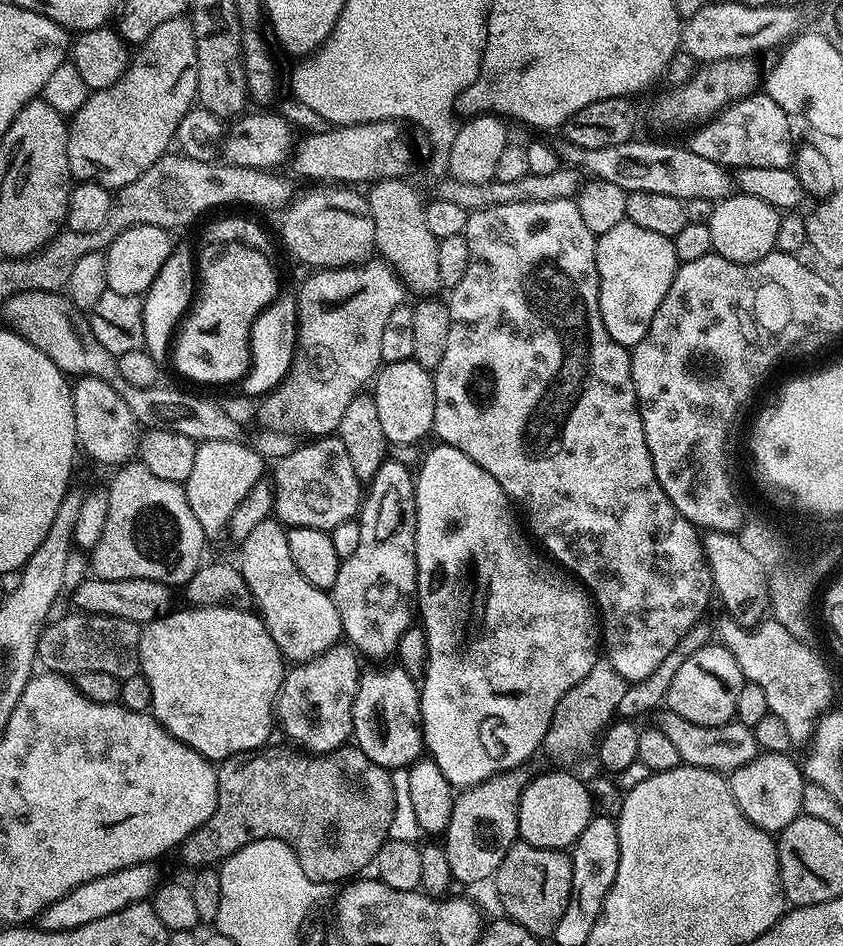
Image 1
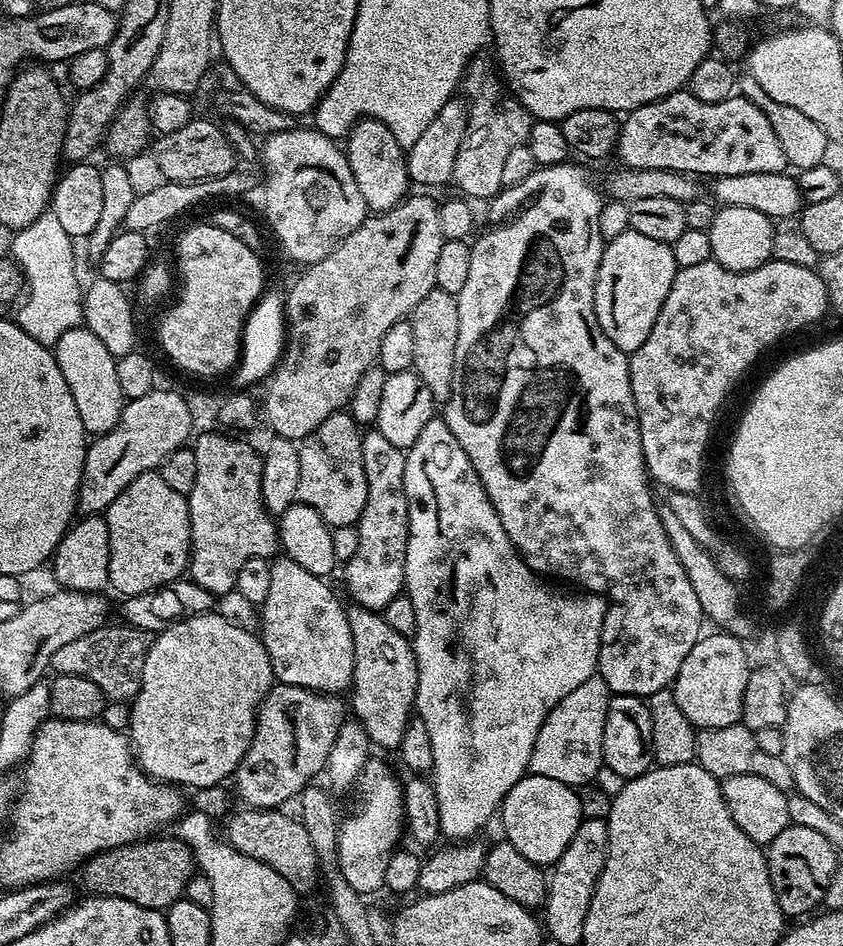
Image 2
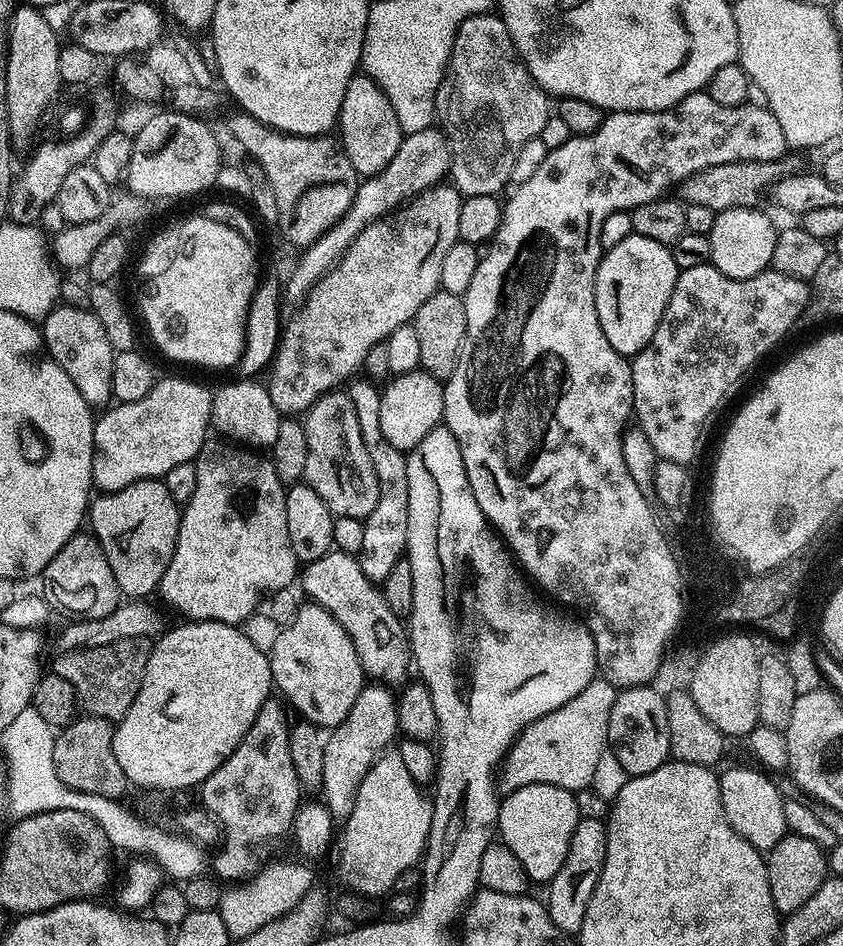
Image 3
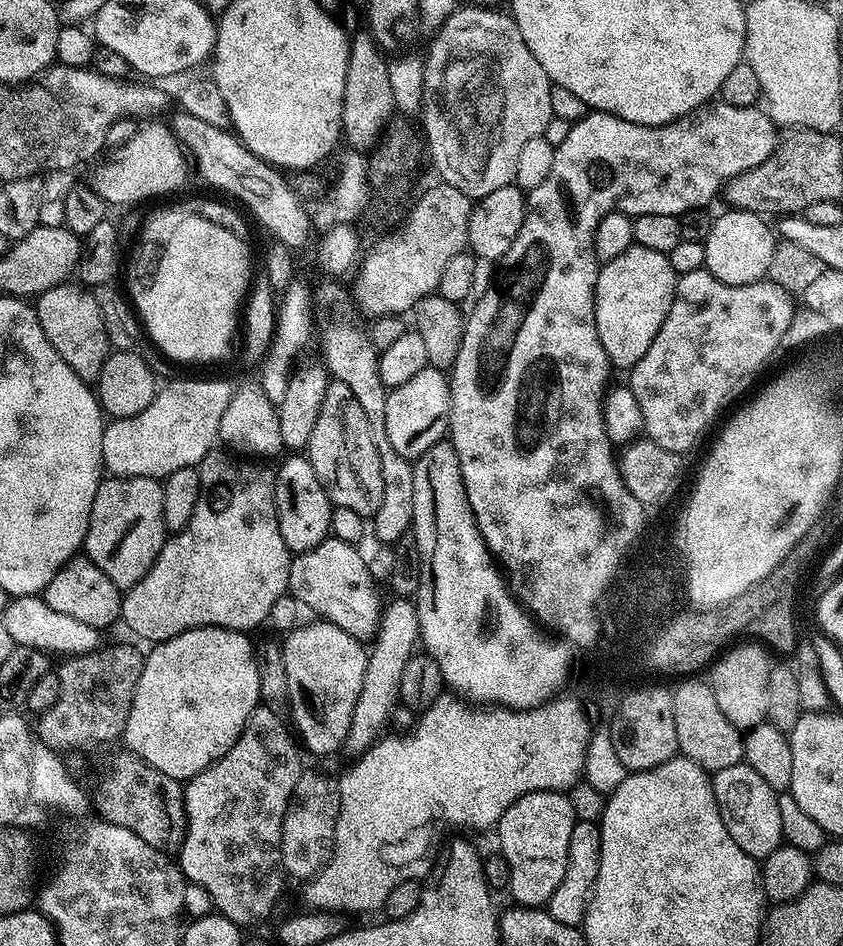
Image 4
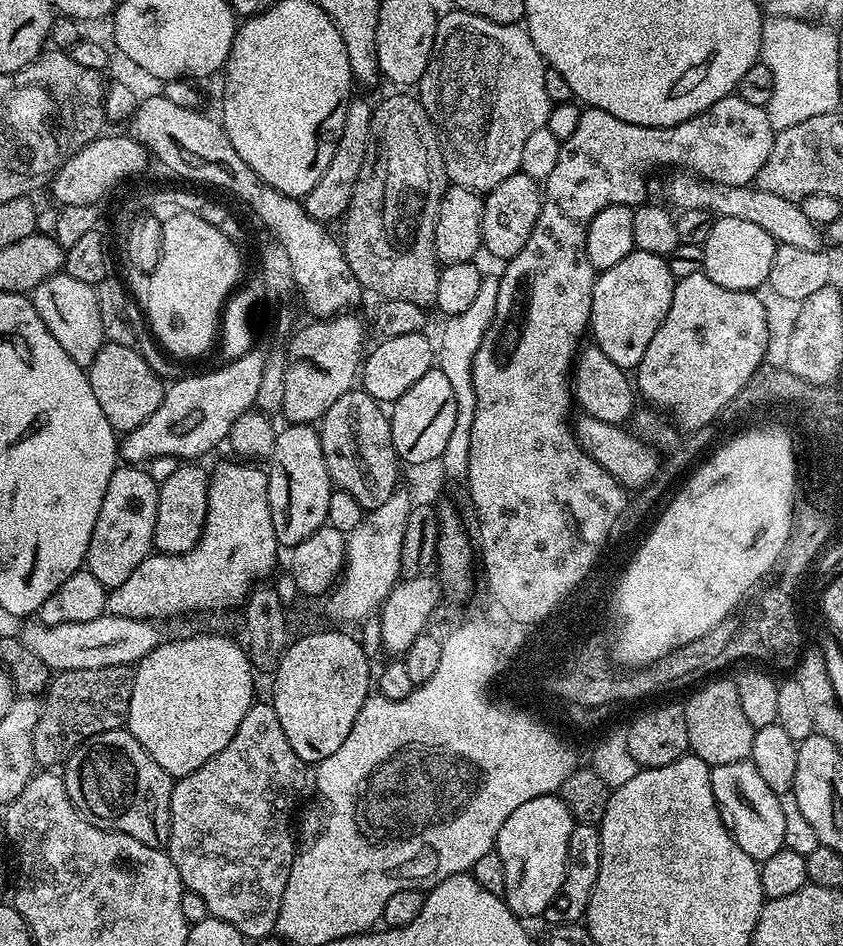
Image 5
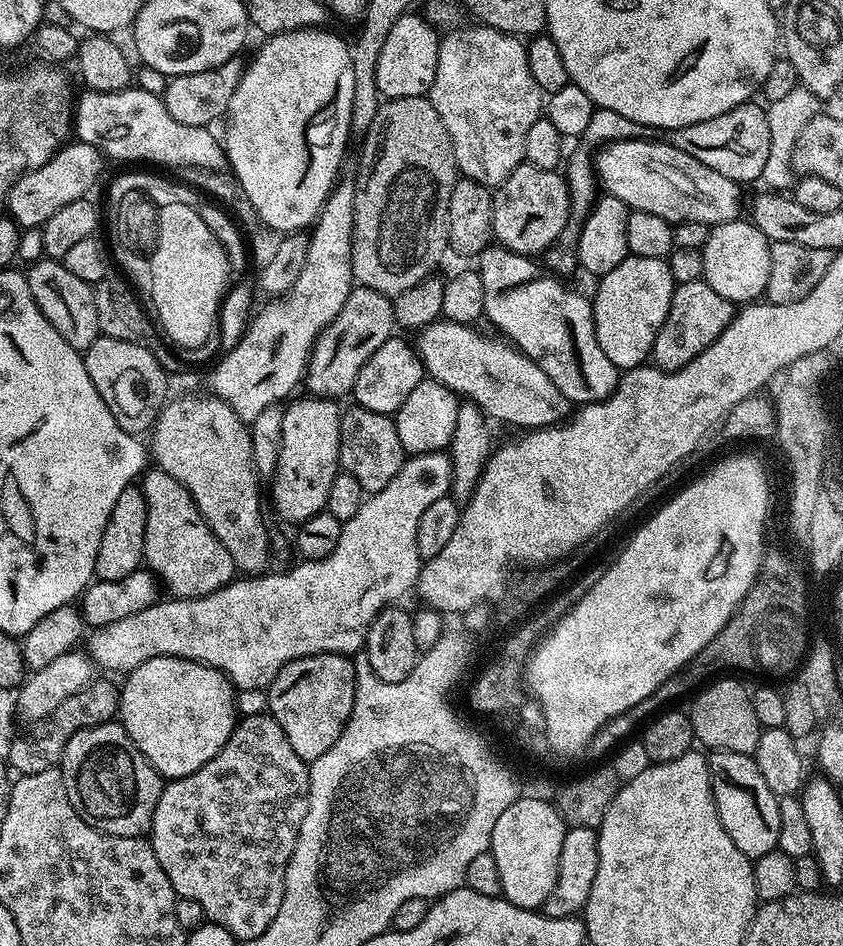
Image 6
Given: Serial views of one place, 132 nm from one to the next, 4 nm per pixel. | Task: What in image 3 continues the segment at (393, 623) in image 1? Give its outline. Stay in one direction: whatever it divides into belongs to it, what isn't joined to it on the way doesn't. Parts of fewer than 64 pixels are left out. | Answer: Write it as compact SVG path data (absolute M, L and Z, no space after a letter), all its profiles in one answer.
M356 378L347 385L348 397L354 402L354 410L358 414L358 426L362 430L362 442L366 446L366 454L370 454L370 463L374 465L374 474L378 474L378 503L374 510L364 517L364 537L362 550L358 557L360 569L366 578L373 582L383 582L394 566L405 559L408 550L408 511L410 510L410 482L408 481L408 458L401 449L390 446L386 434L382 434L382 414L380 413L381 389L375 383L364 378Z

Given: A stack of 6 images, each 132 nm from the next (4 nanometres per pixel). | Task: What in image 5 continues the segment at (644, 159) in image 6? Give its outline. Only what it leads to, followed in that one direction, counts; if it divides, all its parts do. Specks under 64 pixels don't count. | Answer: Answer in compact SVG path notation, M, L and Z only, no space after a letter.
M676 174L668 184L668 196L677 209L689 208L712 213L719 218L742 218L746 222L754 222L754 226L762 226L766 234L775 238L777 245L798 246L801 250L821 250L821 229L806 214L802 214L799 203L787 200L778 194L770 194L766 190L743 184L742 186L726 186L714 184L695 174Z

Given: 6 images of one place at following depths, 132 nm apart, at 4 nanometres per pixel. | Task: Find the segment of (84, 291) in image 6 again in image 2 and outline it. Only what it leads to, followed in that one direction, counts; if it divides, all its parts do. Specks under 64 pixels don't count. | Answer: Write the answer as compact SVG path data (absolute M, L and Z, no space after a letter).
M83 326L66 330L54 345L54 355L62 378L66 378L66 386L70 386L70 394L74 394L74 406L78 406L85 432L97 437L114 430L126 403L122 386L118 386L117 357L106 350L98 334Z

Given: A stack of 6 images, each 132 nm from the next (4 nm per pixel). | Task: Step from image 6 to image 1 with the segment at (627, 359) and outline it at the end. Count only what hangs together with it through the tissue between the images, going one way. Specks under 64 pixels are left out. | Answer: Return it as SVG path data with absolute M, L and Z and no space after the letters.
M624 219L606 234L595 237L596 265L600 275L600 313L602 322L614 338L626 349L633 349L650 330L650 322L662 306L662 298L674 282L678 261L672 237L654 234L634 222Z

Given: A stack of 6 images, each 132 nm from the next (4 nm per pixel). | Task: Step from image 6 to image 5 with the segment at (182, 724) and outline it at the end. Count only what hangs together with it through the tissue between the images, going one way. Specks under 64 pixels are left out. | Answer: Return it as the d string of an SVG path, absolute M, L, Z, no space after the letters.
M200 632L197 636L184 636L181 640L165 639L135 665L126 727L144 747L146 754L150 754L150 758L154 758L154 762L158 762L169 776L179 778L190 774L214 758L222 746L232 741L238 726L242 726L246 710L250 710L254 703L252 676L254 669L247 651L226 636Z

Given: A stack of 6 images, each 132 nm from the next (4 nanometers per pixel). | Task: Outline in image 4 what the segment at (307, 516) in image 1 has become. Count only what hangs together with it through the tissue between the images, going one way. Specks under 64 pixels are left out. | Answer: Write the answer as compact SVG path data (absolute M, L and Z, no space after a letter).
M332 380L326 386L306 455L310 466L314 466L314 474L318 474L318 482L322 482L322 490L326 490L335 507L354 510L354 514L362 514L365 518L376 515L378 505L382 502L382 466L378 466L378 450L370 434L370 422L366 422L366 413L362 411L362 406L358 406L358 398L354 398L353 392L347 386L342 386L342 382Z

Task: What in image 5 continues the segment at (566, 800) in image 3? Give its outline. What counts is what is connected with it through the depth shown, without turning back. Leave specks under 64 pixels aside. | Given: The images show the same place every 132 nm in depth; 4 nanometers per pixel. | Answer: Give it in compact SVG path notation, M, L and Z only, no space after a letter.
M556 794L530 798L530 802L522 802L522 806L518 806L518 810L514 810L514 814L510 814L506 822L502 822L502 830L498 830L494 851L502 858L502 866L506 870L506 886L502 899L515 916L543 917L550 902L558 894L568 865L568 847L573 823L570 810L566 810L566 806Z

